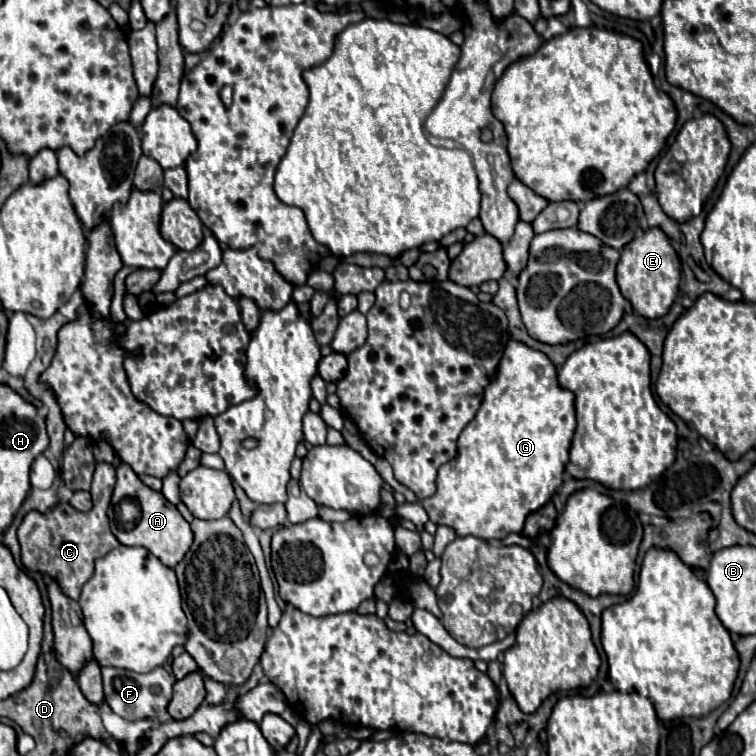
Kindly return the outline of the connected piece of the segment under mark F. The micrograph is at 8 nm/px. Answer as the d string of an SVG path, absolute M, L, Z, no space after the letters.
M103 667L103 689L105 689L105 701L113 709L113 713L121 715L127 721L139 721L139 719L167 719L167 703L171 701L171 689L175 679L163 669L157 667L149 673L133 673L125 669L115 667Z

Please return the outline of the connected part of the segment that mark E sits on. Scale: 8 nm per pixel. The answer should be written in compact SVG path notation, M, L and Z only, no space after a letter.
M651 227L641 237L633 239L625 249L621 251L621 259L617 263L617 285L625 299L629 299L635 313L641 313L641 317L657 319L669 313L681 283L681 263L671 247L667 235Z

